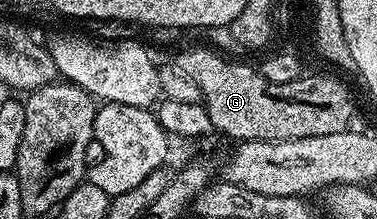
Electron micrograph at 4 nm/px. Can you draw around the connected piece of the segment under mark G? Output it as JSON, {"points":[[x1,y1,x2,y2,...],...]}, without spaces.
{"points":[[191,46,177,62,201,90,202,105,207,109,212,129,224,132,231,142,245,140,296,140,337,134,352,127,355,104,342,79,312,80,300,76,293,82,269,82,258,67,226,60,222,51,210,46]]}

